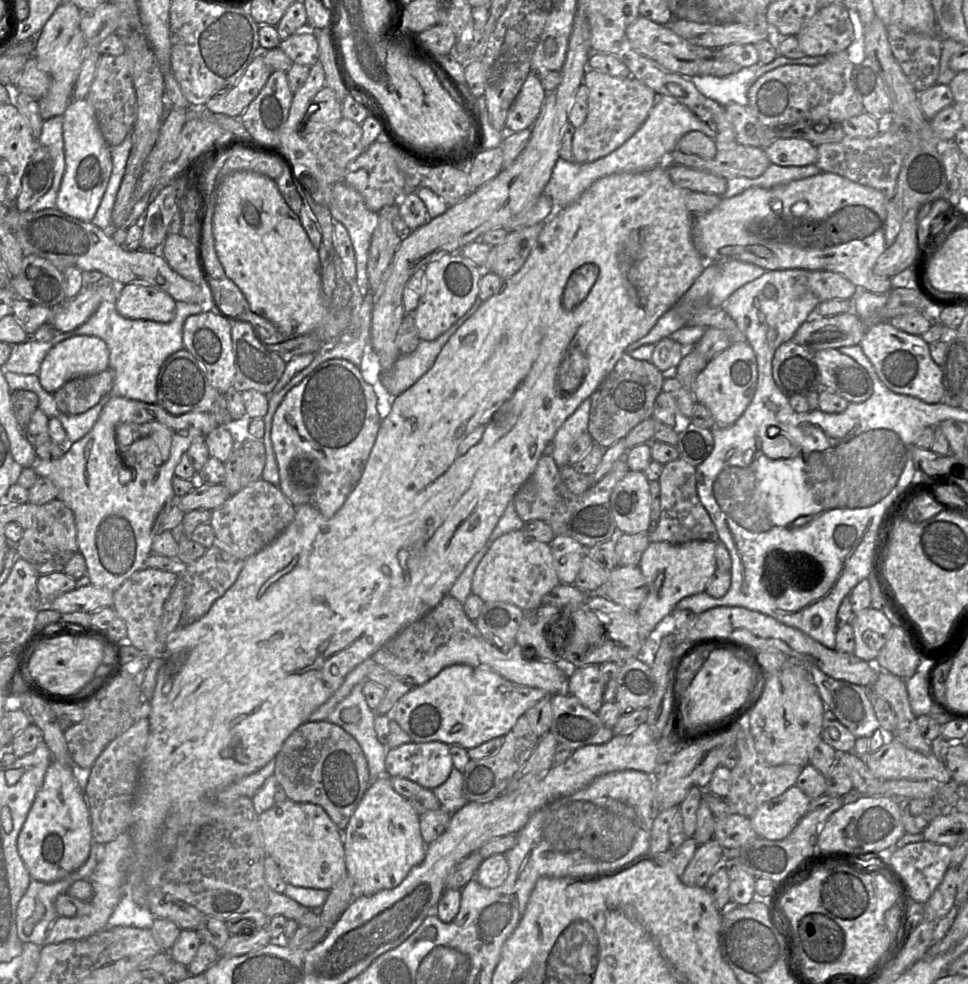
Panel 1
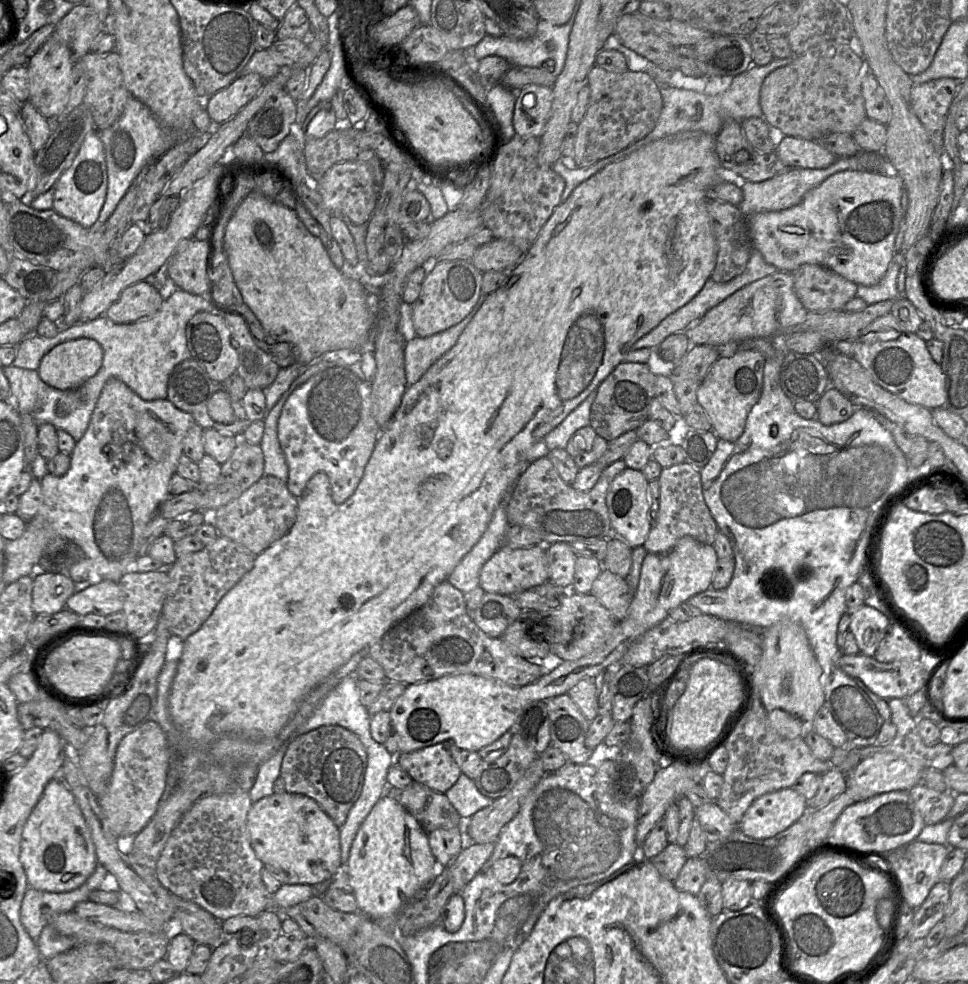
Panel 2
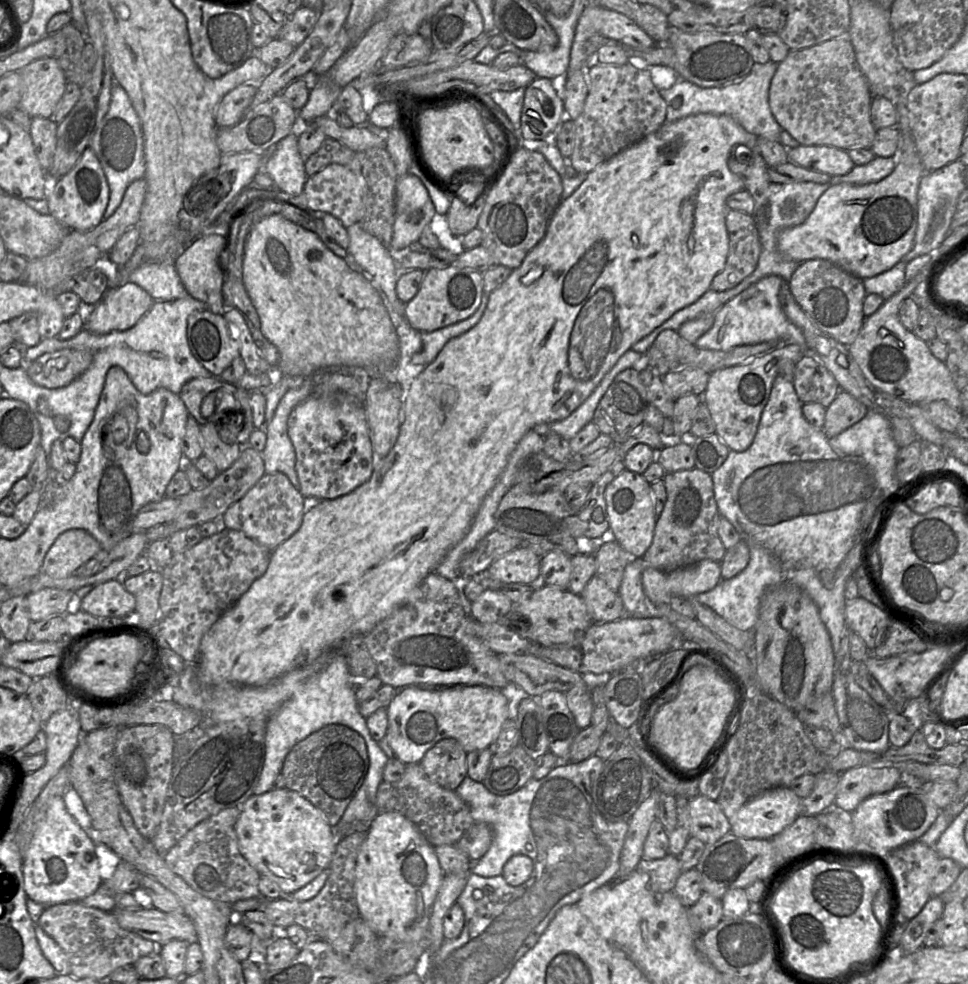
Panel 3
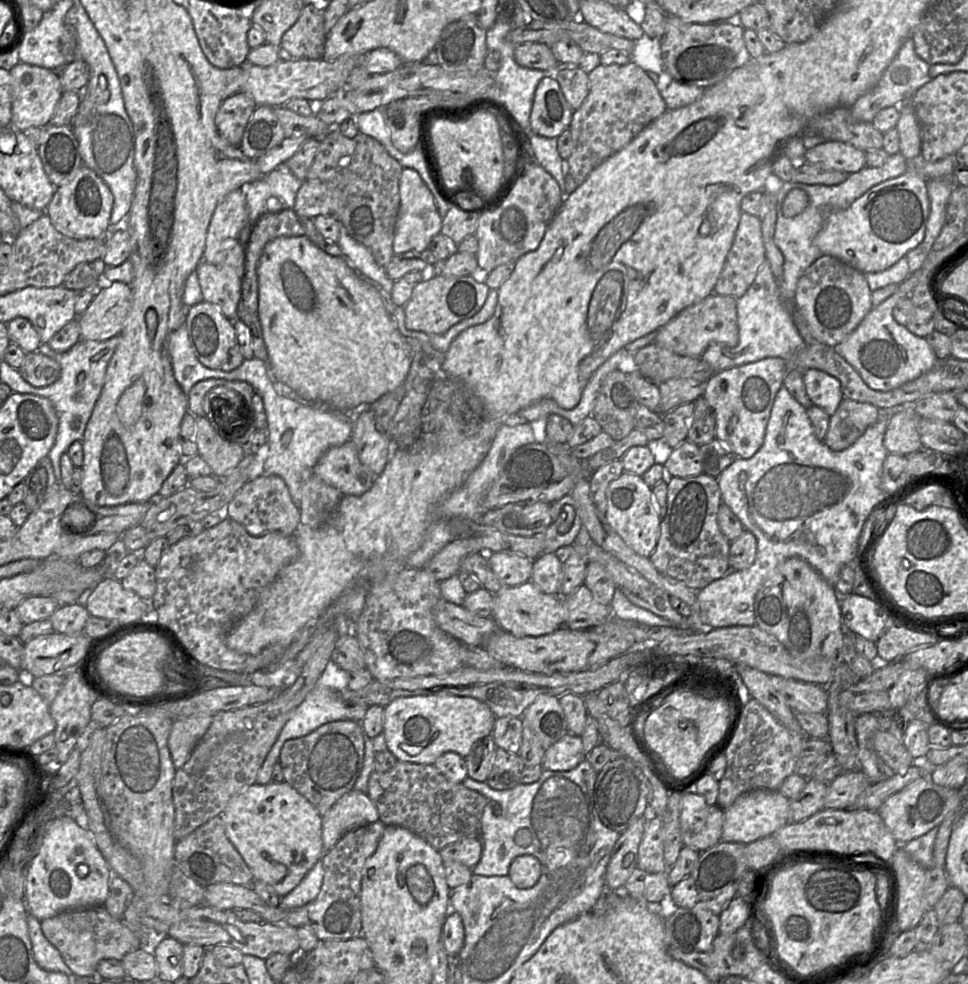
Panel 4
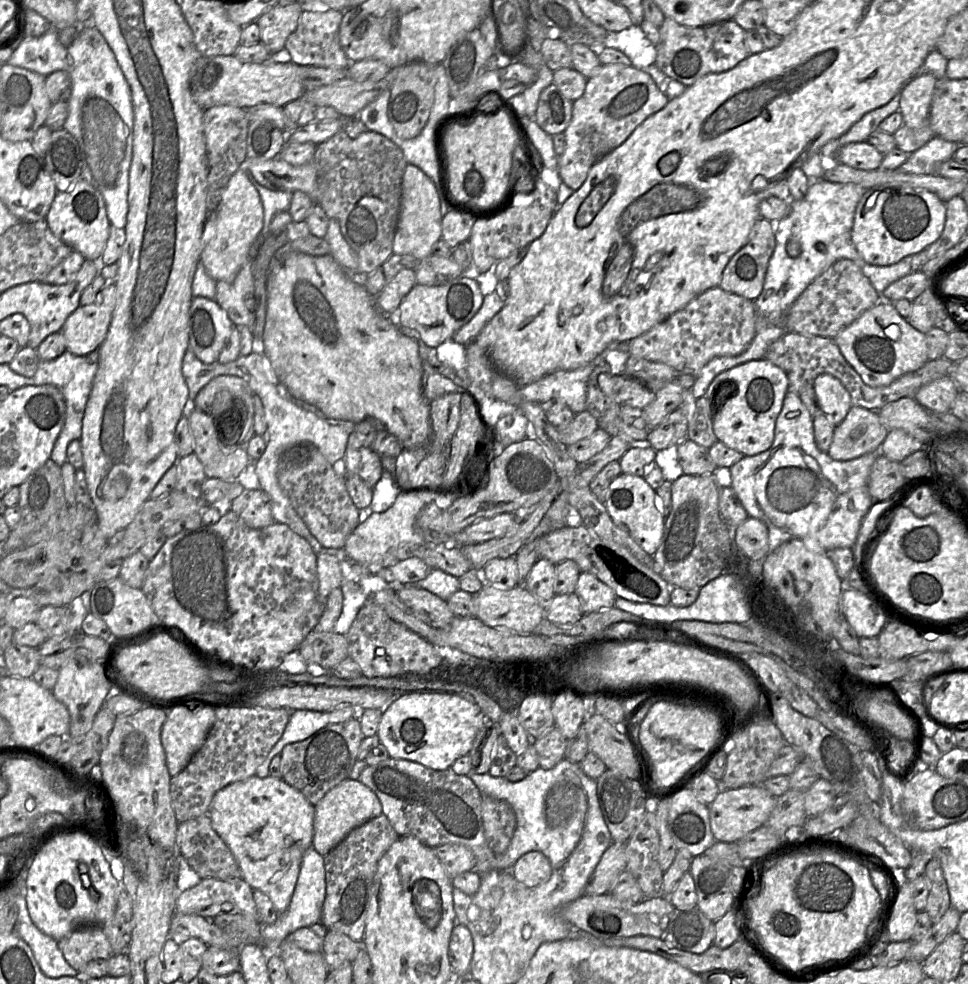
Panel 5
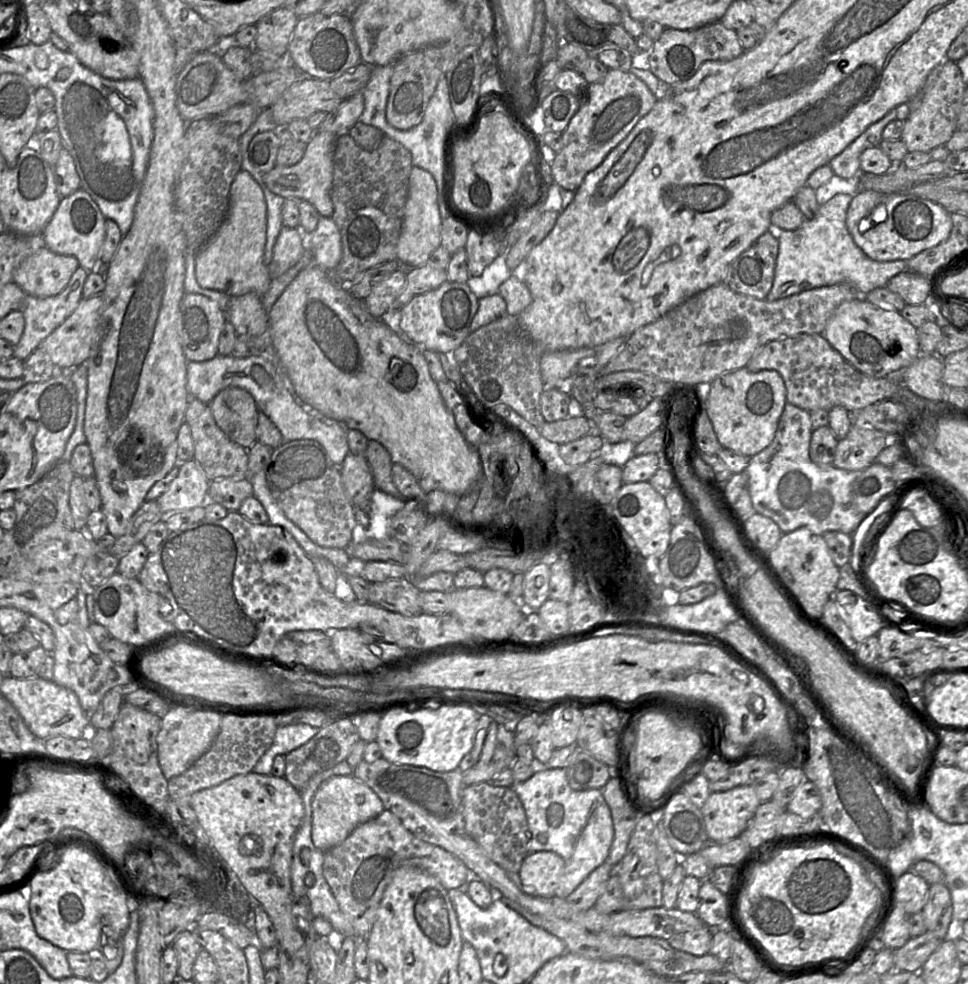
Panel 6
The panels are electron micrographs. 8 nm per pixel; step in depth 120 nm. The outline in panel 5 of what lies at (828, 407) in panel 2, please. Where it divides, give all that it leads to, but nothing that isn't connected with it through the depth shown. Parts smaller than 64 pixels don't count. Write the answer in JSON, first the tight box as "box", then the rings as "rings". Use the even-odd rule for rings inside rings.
{"box":[828,406,888,461],"rings":[[[852,406],[845,419],[834,428],[828,455],[836,461],[848,461],[877,451],[888,432],[877,411]]]}

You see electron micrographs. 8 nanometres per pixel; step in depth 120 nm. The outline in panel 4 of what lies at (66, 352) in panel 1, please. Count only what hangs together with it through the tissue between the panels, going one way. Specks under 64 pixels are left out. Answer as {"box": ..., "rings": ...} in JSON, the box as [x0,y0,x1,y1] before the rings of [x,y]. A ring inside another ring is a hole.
{"box":[17,351,61,387],"rings":[[[34,351],[26,354],[25,360],[17,370],[32,386],[44,387],[59,378],[61,366],[47,355]]]}

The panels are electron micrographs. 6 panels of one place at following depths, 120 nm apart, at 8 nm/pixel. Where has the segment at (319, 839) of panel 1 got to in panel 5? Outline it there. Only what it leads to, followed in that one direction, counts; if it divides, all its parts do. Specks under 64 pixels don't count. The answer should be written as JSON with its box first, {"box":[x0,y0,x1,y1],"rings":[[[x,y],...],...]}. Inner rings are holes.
{"box":[208,775,315,914],"rings":[[[257,775],[220,789],[208,809],[212,827],[230,848],[242,878],[269,896],[279,914],[291,902],[304,852],[314,836],[315,807],[283,779]]]}

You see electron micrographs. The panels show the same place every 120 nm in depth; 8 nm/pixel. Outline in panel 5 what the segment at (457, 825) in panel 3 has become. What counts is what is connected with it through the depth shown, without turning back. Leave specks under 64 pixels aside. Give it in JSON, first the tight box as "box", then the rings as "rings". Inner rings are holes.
{"box":[358,758,496,874],"rings":[[[388,758],[375,766],[367,766],[358,779],[379,798],[382,811],[399,837],[413,836],[430,848],[445,844],[467,847],[475,858],[475,871],[487,874],[495,870],[496,855],[487,845],[482,820],[482,792],[469,775],[458,775],[451,768],[434,770],[418,762]]]}

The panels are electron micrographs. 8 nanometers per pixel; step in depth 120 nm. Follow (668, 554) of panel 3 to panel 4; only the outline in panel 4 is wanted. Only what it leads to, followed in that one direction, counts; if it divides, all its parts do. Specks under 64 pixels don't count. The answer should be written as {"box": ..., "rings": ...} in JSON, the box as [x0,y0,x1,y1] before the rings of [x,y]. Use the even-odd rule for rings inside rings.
{"box":[649,473,730,590],"rings":[[[702,473],[697,476],[672,477],[667,484],[667,512],[661,519],[660,536],[649,556],[661,572],[701,590],[729,572],[730,541],[721,532],[717,513],[722,503],[717,478]]]}

